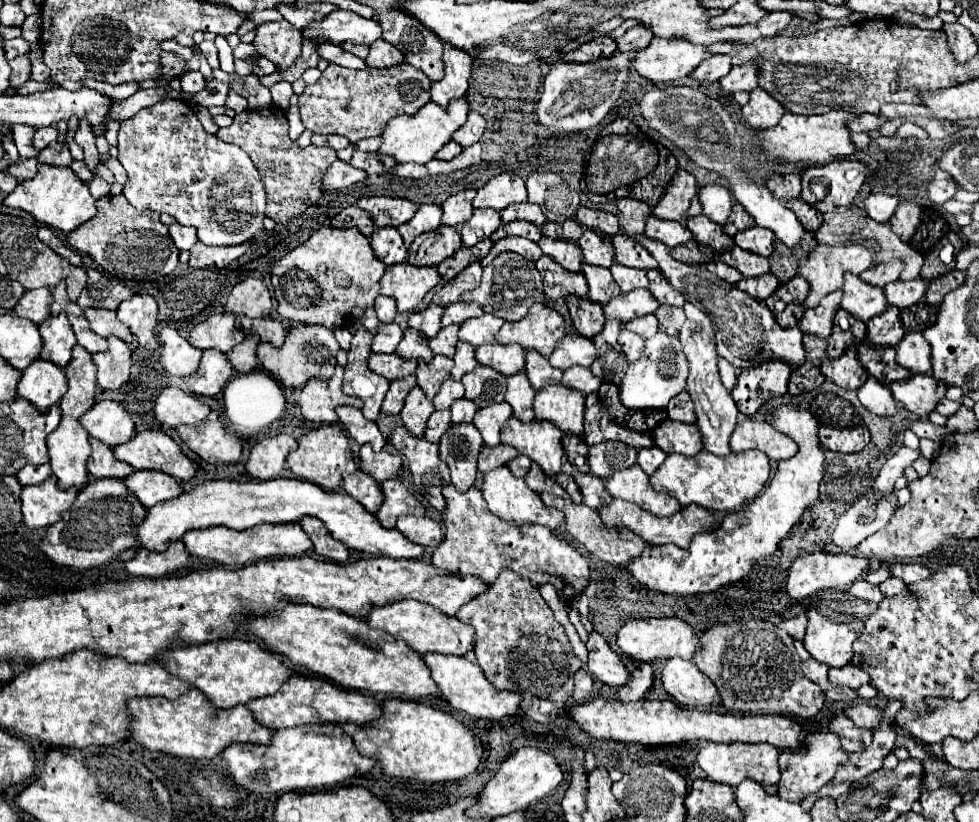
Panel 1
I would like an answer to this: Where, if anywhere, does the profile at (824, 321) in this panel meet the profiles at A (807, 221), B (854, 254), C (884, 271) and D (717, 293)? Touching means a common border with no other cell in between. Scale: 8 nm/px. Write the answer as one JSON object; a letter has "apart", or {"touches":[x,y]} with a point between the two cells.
{"A":"apart","B":{"touches":[822,298]},"C":"apart","D":{"touches":[801,330]}}

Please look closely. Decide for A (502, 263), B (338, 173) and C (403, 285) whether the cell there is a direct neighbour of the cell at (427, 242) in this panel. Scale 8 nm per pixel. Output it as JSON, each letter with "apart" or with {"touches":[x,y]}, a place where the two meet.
{"A":"apart","B":"apart","C":{"touches":[420,265]}}

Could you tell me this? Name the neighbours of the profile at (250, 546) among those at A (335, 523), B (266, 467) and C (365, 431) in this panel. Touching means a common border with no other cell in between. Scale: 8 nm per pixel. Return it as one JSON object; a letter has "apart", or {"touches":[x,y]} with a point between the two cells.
{"A":{"touches":[235,528]},"B":"apart","C":"apart"}

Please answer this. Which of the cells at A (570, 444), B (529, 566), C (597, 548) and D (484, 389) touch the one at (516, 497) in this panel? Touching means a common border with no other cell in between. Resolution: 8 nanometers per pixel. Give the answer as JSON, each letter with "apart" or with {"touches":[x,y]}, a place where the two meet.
{"A":"apart","B":{"touches":[509,520]},"C":{"touches":[552,506]},"D":"apart"}

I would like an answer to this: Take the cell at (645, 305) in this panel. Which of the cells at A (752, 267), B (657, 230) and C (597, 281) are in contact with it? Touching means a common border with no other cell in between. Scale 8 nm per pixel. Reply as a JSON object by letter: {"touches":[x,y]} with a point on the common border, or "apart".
{"A":"apart","B":"apart","C":{"touches":[612,298]}}

